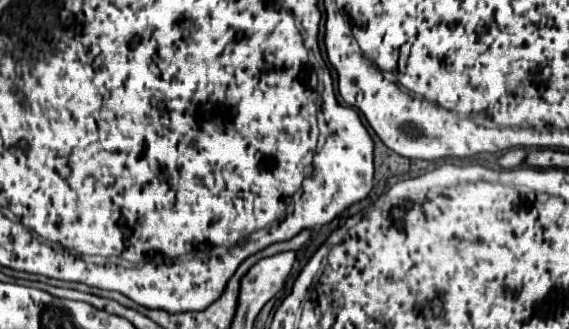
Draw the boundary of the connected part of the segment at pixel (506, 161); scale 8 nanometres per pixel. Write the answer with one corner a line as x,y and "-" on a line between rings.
509,150
497,160
497,164
501,168
517,168
523,164
523,160
525,160
525,150

